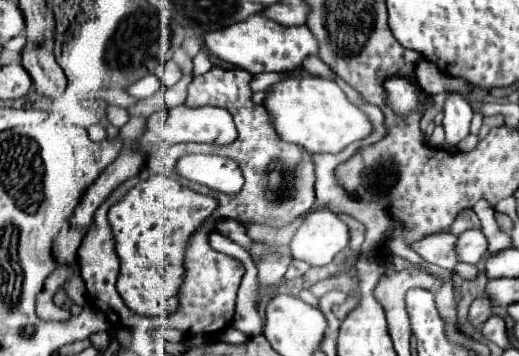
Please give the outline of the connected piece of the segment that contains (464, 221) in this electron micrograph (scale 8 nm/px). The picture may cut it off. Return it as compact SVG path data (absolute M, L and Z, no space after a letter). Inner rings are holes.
M462 210L462 212L458 214L458 218L454 220L454 224L452 224L450 228L442 230L442 232L450 232L450 234L458 236L458 234L470 230L470 228L480 230L480 228L482 228L482 226L480 226L480 220L478 220L478 216L474 214L474 210Z

